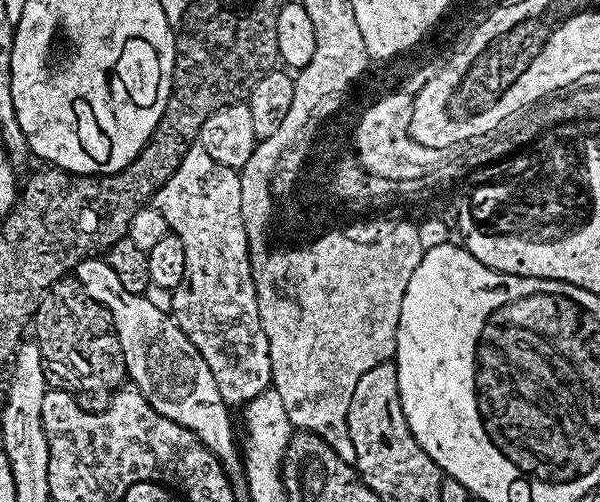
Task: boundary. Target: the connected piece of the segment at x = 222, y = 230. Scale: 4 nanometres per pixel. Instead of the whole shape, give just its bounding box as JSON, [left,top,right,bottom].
[151,143,248,298]

